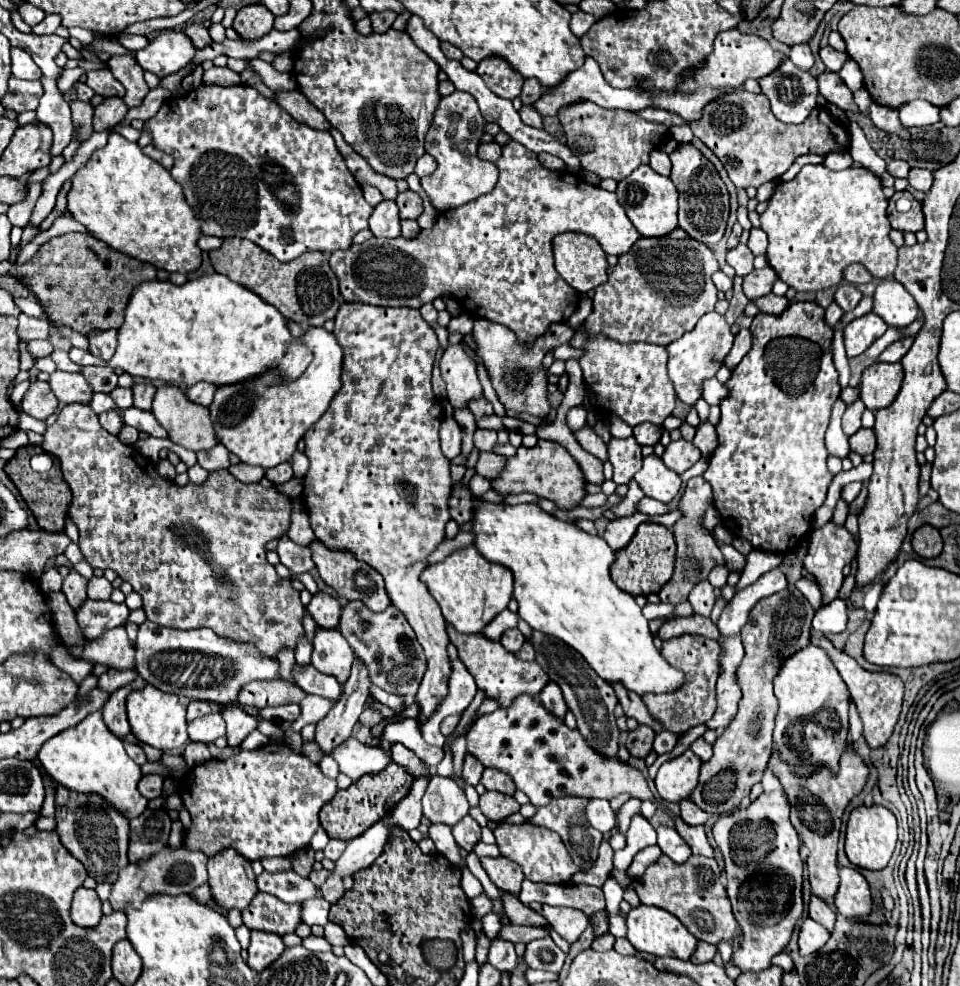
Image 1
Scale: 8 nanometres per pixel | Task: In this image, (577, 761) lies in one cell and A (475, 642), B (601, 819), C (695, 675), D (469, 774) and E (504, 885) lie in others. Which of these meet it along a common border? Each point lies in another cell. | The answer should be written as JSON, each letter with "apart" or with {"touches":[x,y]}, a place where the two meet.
{"A":{"touches":[516,699]},"B":{"touches":[601,798]},"C":"apart","D":{"touches":[476,760]},"E":"apart"}

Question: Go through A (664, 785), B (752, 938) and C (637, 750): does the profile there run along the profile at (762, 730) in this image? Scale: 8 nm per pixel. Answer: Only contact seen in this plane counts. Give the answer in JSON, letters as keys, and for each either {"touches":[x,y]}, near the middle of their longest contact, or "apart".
{"A":{"touches":[697,781]},"B":{"touches":[729,812]},"C":"apart"}

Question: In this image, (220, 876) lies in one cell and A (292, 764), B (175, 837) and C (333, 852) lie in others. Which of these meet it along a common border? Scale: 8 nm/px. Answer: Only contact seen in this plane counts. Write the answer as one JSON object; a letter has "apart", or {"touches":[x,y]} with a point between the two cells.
{"A":{"touches":[233,850]},"B":"apart","C":"apart"}

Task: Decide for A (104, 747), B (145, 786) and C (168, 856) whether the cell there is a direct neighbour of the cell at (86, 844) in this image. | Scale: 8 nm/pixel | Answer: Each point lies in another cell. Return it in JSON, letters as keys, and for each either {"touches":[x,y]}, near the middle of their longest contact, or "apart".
{"A":{"touches":[98,797]},"B":"apart","C":{"touches":[118,873]}}

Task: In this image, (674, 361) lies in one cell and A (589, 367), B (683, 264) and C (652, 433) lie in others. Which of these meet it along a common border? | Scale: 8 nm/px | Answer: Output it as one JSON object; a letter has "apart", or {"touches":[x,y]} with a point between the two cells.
{"A":{"touches":[668,374]},"B":{"touches":[691,330]},"C":"apart"}

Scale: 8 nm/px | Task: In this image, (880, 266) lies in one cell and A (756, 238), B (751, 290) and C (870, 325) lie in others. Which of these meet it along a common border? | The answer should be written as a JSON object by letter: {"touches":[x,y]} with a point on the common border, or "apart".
{"A":{"touches":[767,239]},"B":{"touches":[774,271]},"C":"apart"}

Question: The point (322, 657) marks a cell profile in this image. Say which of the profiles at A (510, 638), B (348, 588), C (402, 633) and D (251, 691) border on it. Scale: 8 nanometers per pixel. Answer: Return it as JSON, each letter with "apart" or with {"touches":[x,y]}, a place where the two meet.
{"A":"apart","B":"apart","C":{"touches":[347,641]},"D":"apart"}

